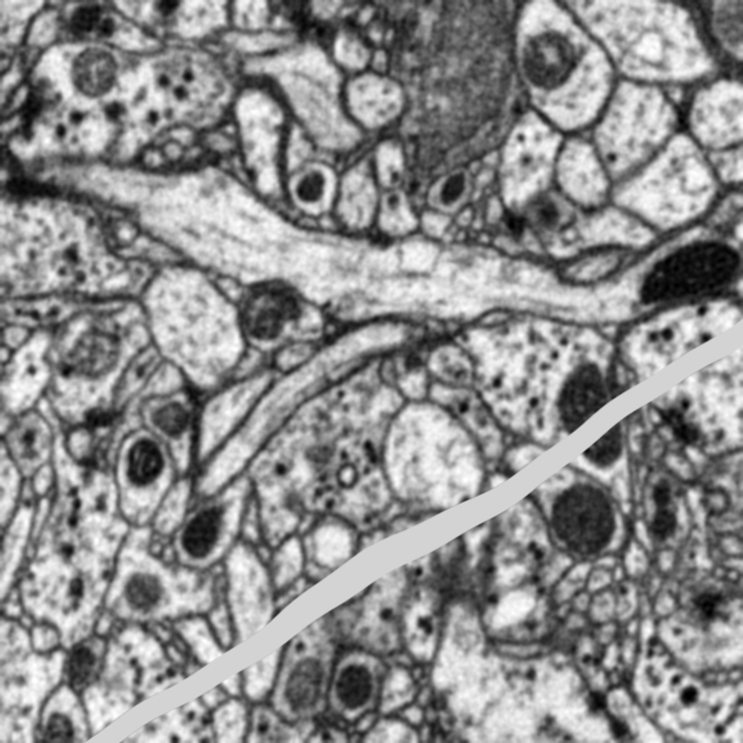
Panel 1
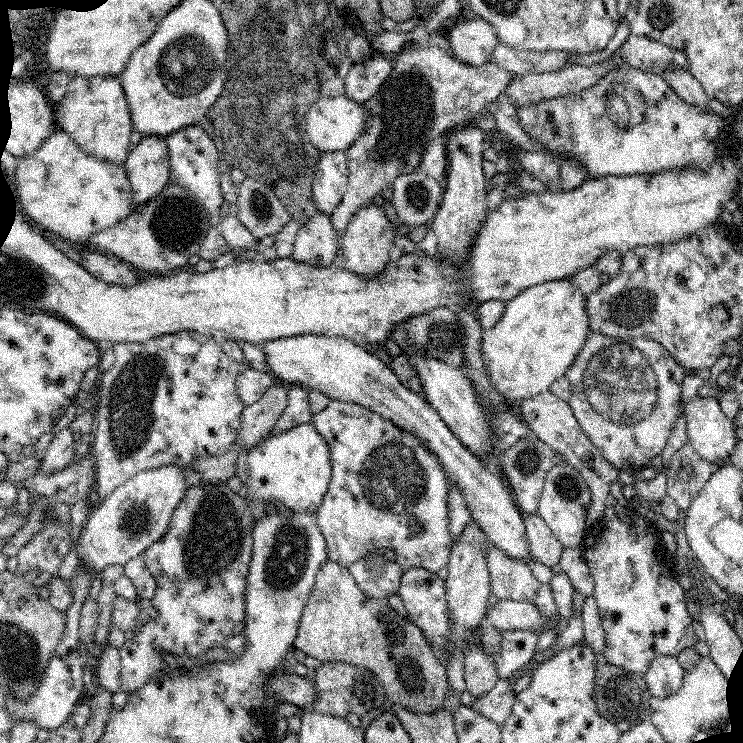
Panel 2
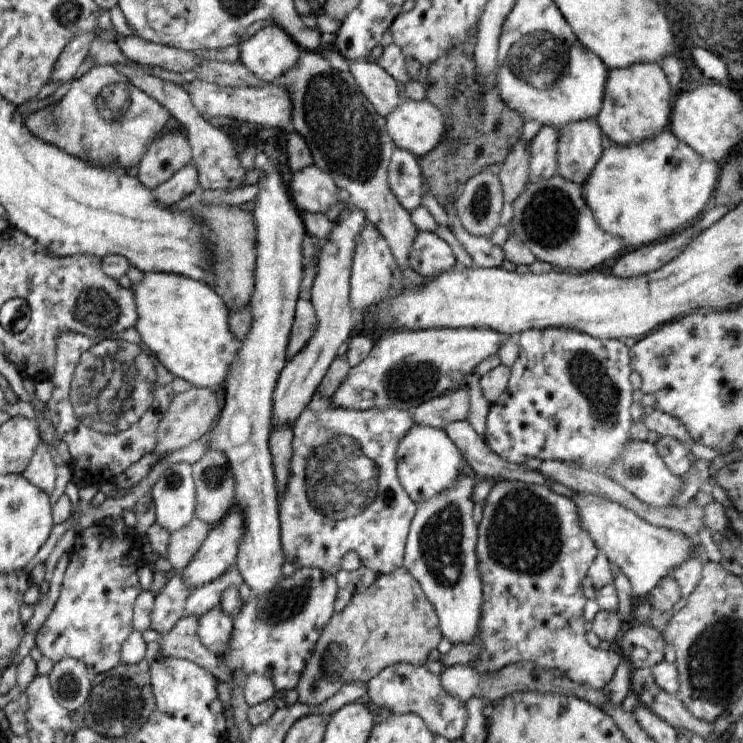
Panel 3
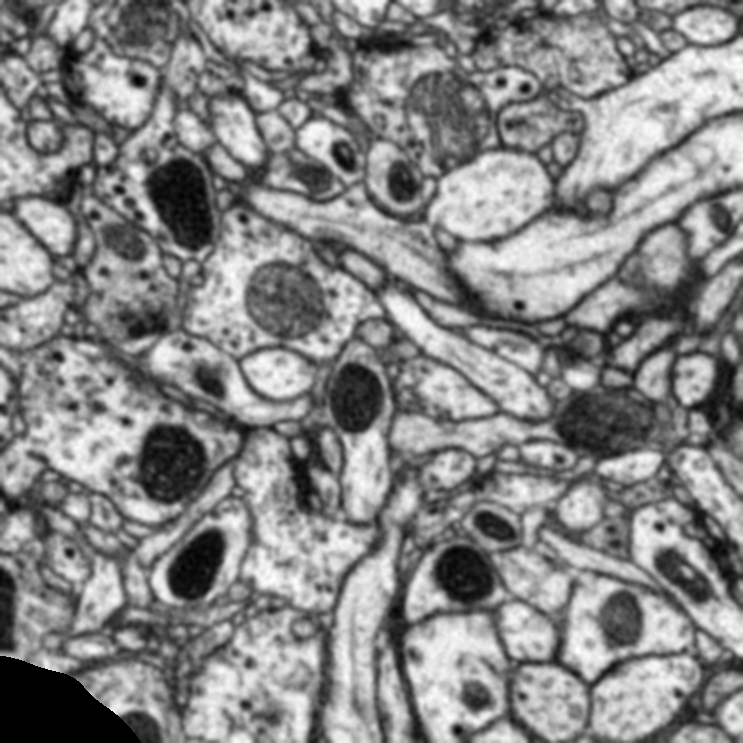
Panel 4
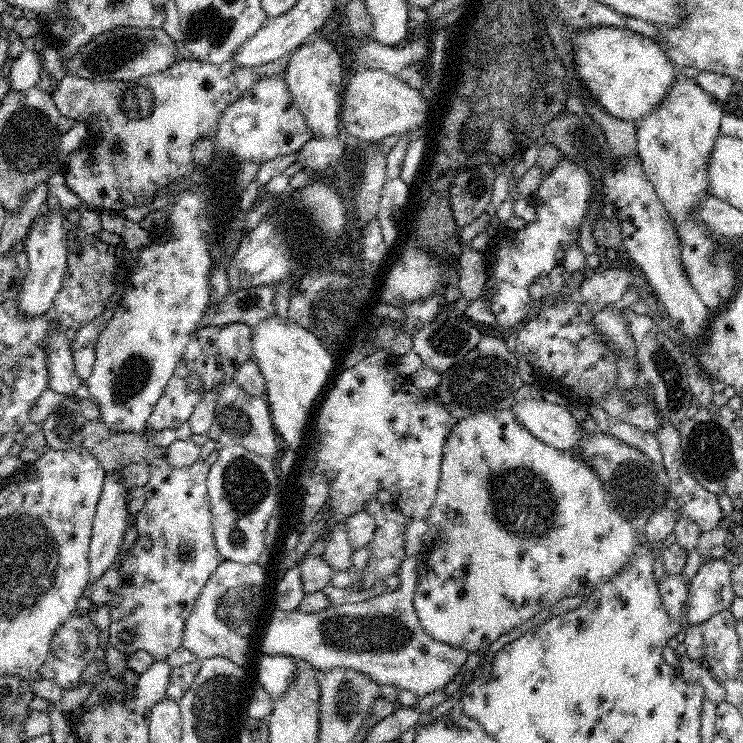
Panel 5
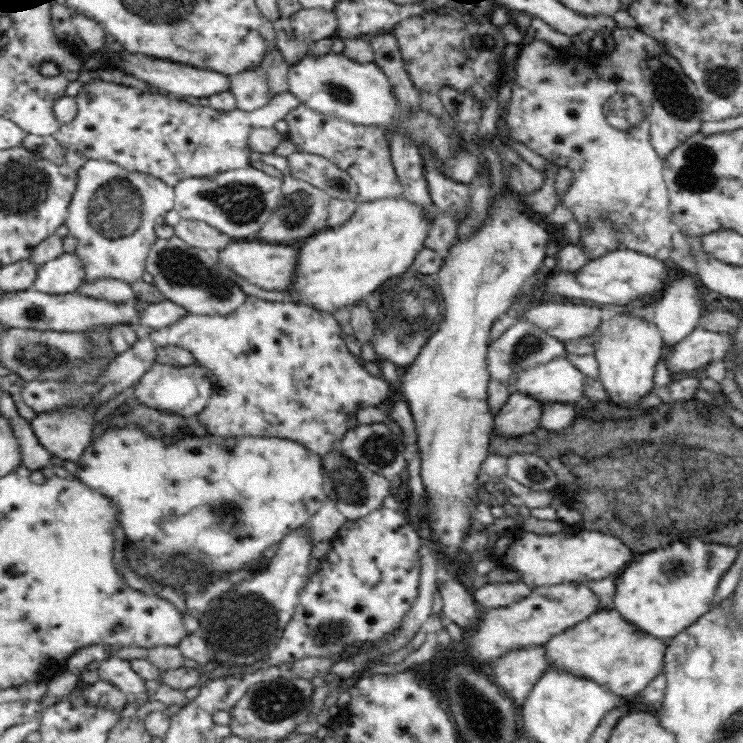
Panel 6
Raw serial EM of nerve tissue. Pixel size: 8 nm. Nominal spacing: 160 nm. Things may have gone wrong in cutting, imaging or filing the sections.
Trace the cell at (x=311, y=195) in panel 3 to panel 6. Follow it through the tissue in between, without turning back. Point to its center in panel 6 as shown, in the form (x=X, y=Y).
(x=523, y=345)

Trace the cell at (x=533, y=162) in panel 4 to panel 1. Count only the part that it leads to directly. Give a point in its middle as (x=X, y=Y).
(x=198, y=328)

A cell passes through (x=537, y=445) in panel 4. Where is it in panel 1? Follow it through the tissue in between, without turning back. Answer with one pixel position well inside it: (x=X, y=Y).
(x=388, y=153)

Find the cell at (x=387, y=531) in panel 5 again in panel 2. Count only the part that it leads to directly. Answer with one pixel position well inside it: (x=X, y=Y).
(x=378, y=579)

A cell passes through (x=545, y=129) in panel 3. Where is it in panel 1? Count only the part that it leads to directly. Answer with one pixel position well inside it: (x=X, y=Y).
(x=529, y=155)

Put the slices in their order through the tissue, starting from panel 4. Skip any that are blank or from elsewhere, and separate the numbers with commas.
4, 3, 2, 1, 6, 5

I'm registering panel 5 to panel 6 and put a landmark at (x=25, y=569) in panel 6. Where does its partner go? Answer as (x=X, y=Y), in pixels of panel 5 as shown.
(x=570, y=706)

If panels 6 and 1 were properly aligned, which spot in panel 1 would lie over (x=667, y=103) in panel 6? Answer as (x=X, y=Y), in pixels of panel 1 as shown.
(x=92, y=28)

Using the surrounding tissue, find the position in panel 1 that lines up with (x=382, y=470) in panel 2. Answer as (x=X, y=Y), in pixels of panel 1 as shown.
(x=320, y=444)

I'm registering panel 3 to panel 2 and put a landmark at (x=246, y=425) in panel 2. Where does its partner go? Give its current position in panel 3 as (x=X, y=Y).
(x=496, y=425)

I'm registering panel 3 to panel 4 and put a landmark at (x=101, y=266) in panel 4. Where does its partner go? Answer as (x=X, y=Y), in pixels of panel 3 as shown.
(x=363, y=662)

